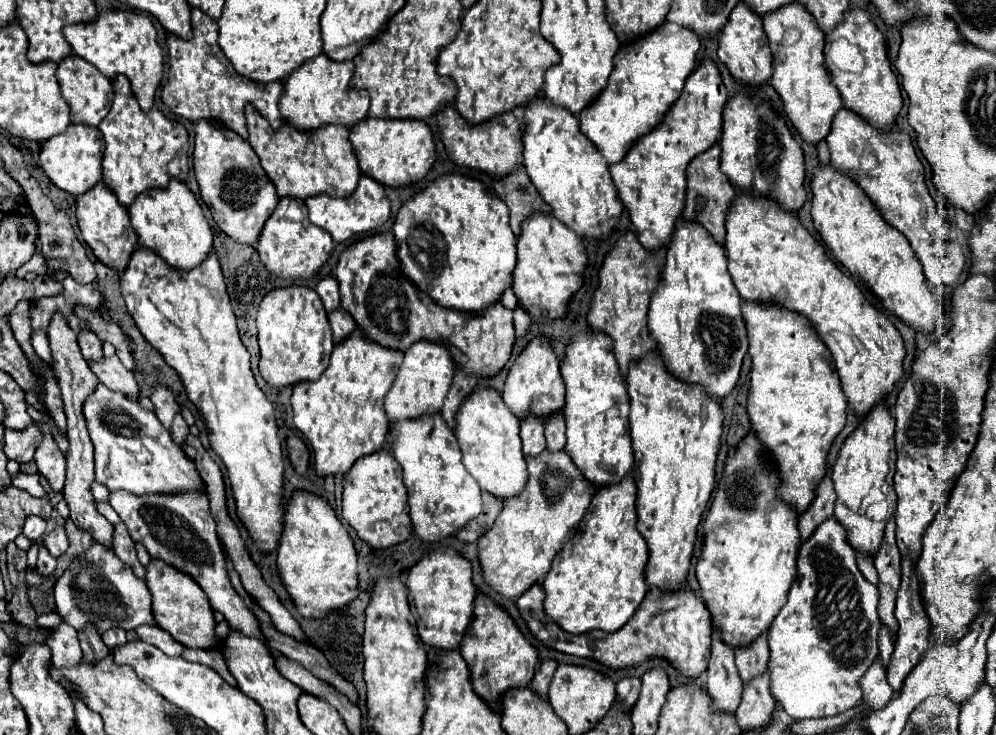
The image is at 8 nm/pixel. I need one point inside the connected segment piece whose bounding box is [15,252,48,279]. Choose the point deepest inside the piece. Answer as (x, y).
(37, 264)

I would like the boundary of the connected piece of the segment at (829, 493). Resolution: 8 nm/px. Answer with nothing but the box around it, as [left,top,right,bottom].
[799,468,837,540]

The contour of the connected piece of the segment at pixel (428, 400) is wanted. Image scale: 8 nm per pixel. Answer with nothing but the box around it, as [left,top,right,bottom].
[385,340,455,424]

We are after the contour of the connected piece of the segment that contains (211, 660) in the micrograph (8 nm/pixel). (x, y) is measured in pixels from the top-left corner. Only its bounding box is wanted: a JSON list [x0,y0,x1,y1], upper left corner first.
[183,650,235,686]

